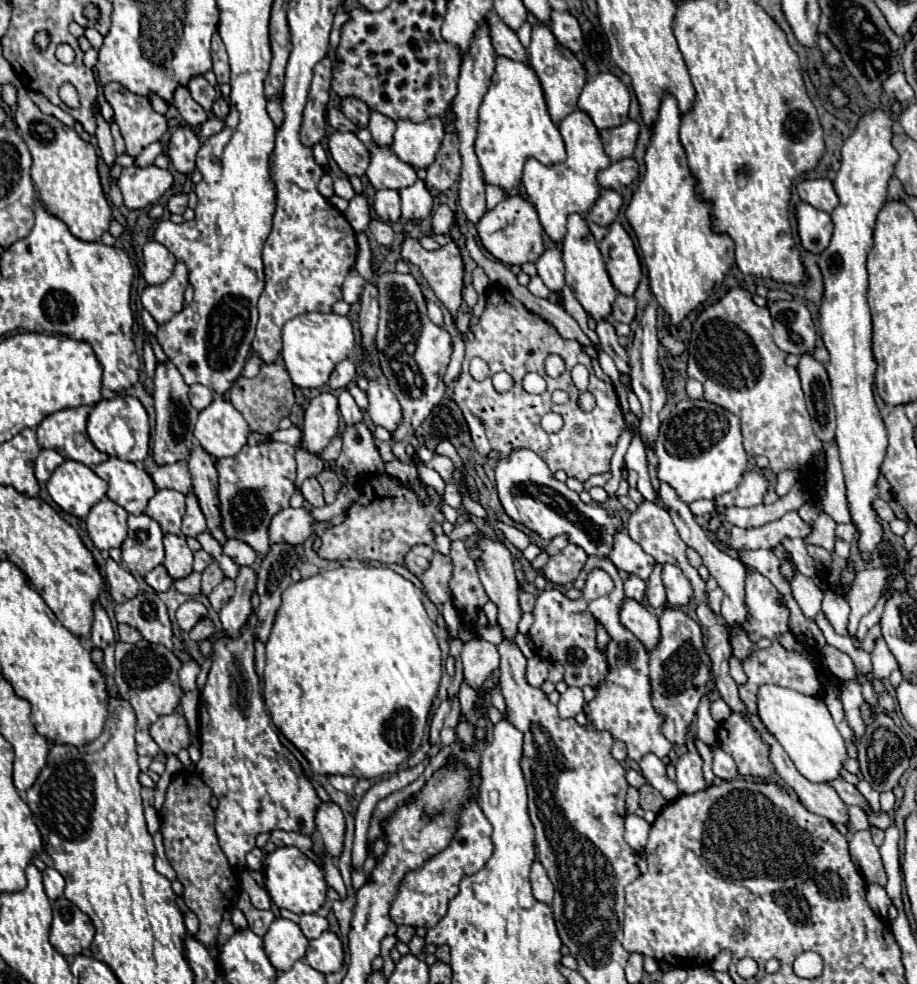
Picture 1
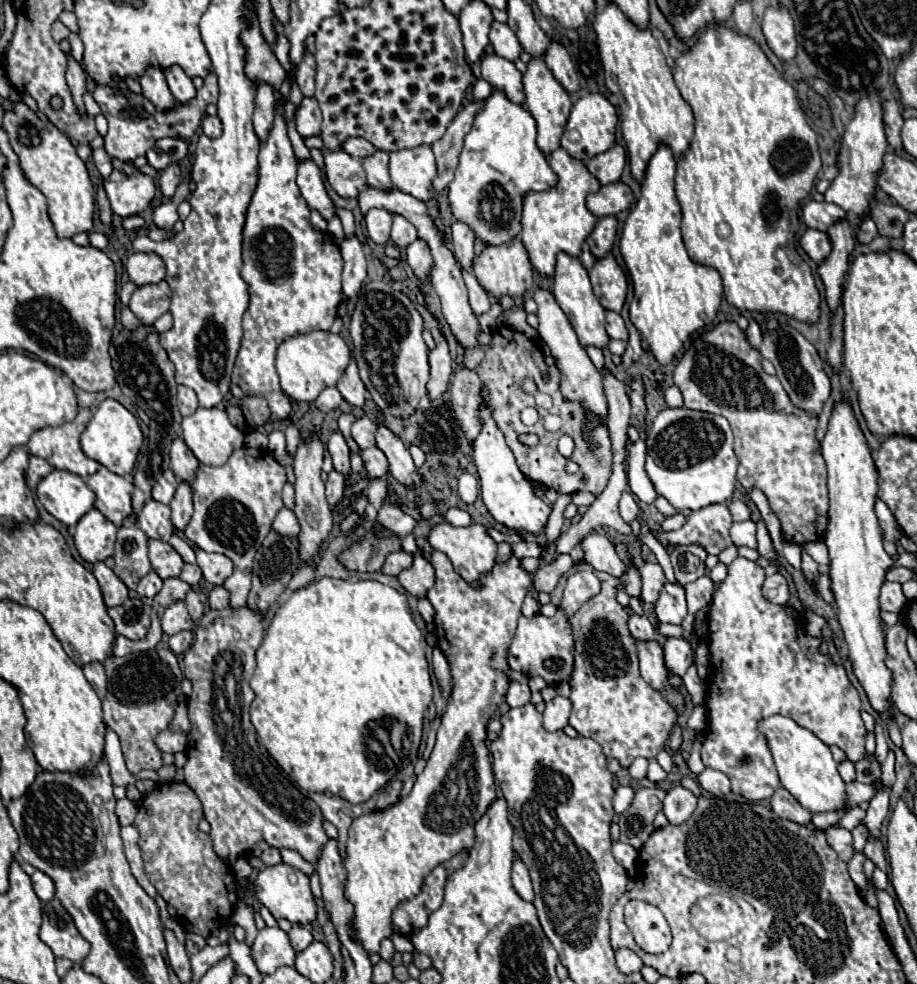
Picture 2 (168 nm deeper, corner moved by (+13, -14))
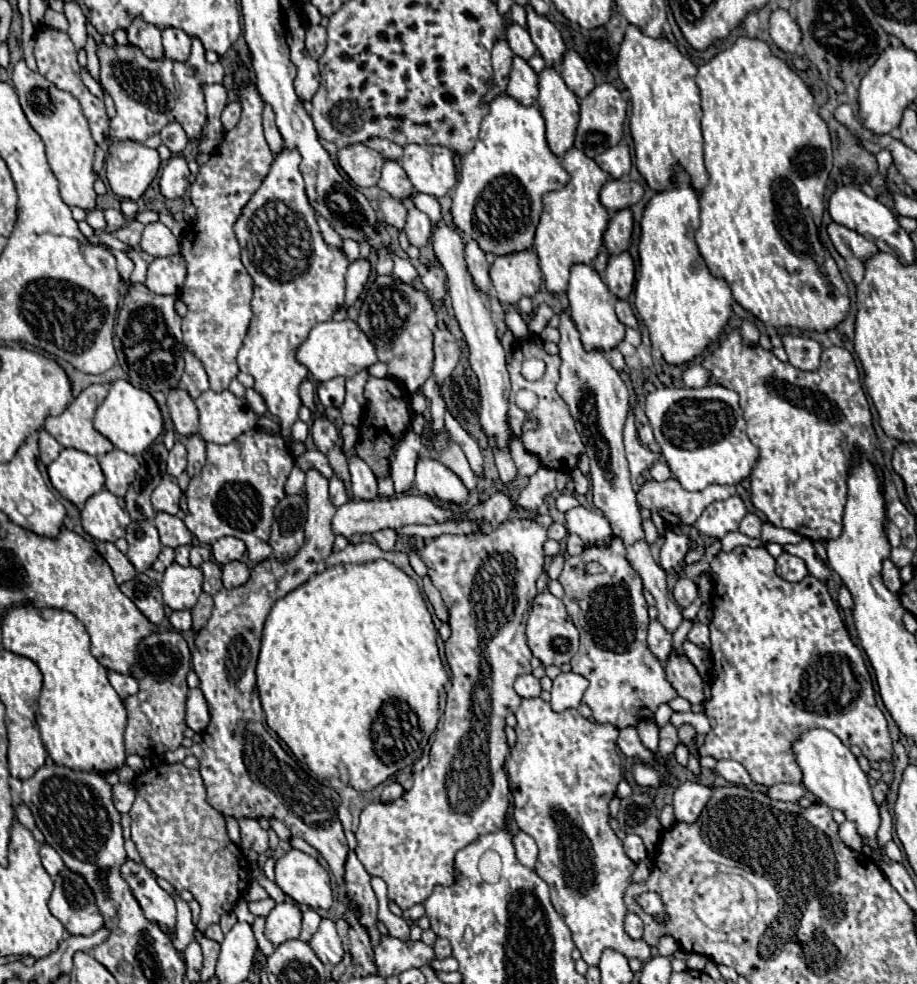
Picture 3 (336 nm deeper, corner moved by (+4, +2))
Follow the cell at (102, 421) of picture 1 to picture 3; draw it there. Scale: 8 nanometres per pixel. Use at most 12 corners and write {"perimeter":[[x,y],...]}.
{"perimeter":[[115,380],[95,430],[127,454],[163,432],[157,402]]}

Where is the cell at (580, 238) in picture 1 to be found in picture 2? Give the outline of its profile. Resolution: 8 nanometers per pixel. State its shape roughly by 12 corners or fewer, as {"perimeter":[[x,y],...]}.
{"perimeter":[[558,254],[552,294],[582,346],[608,346],[578,258]]}

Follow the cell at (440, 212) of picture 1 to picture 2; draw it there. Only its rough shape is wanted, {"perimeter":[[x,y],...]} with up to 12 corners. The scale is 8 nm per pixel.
{"perimeter":[[426,242],[406,248],[406,262],[418,280],[428,280],[432,256]]}

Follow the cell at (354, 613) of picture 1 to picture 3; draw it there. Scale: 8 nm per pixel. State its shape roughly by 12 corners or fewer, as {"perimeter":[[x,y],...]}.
{"perimeter":[[329,566],[265,620],[267,725],[314,778],[421,758],[449,678],[417,582]]}

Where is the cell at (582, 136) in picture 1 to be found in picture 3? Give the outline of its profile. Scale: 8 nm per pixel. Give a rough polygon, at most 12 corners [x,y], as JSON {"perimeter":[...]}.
{"perimeter":[[579,148],[561,156],[571,180],[543,196],[533,248],[547,290],[601,250],[609,180]]}

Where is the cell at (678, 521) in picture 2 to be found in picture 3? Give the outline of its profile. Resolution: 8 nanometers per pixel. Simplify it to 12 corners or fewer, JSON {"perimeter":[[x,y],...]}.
{"perimeter":[[675,478],[645,482],[637,502],[667,524],[691,526],[735,486],[689,492]]}

